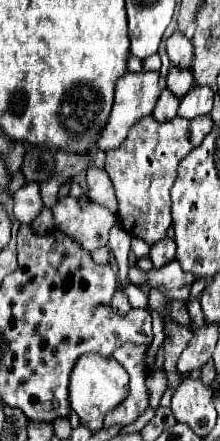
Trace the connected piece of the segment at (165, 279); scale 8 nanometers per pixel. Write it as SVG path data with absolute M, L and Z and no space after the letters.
M169 262L163 268L153 268L149 272L143 272L139 268L129 268L129 282L133 286L147 286L157 288L167 300L187 300L191 284L195 282L191 274L183 272L179 262Z

